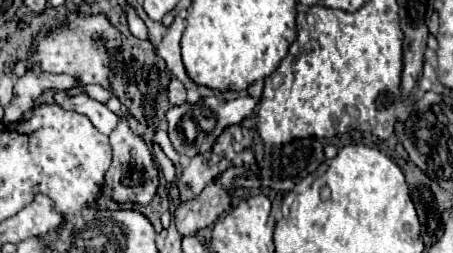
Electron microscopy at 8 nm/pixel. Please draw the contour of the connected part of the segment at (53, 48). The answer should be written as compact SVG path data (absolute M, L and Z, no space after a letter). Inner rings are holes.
M78 16L68 28L54 30L52 34L40 34L38 46L32 50L28 68L40 68L54 74L76 76L82 84L100 84L108 86L110 74L110 48L120 46L120 32L104 16ZM80 58L80 60L78 60Z

